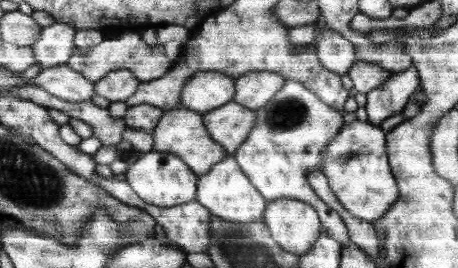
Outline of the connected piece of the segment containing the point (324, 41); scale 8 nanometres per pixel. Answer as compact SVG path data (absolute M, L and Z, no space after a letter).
M318 29L312 46L321 63L331 72L346 74L357 64L355 47L338 32Z

